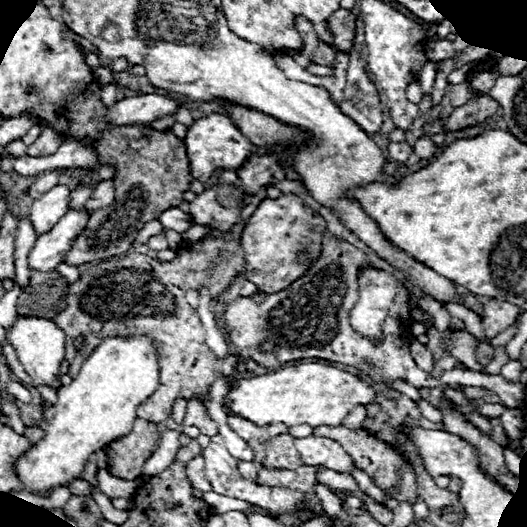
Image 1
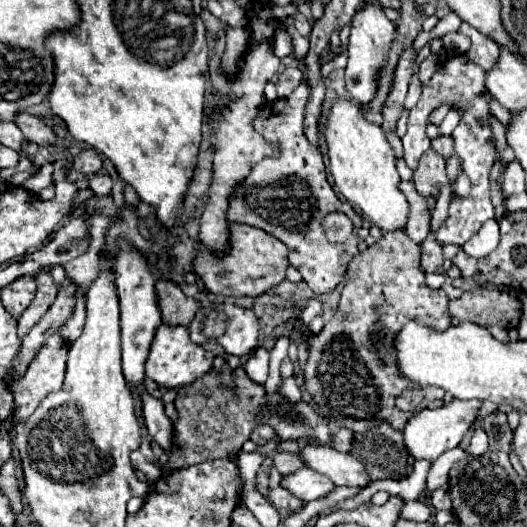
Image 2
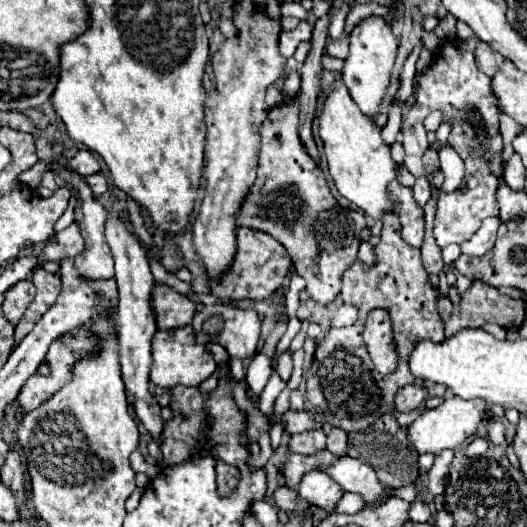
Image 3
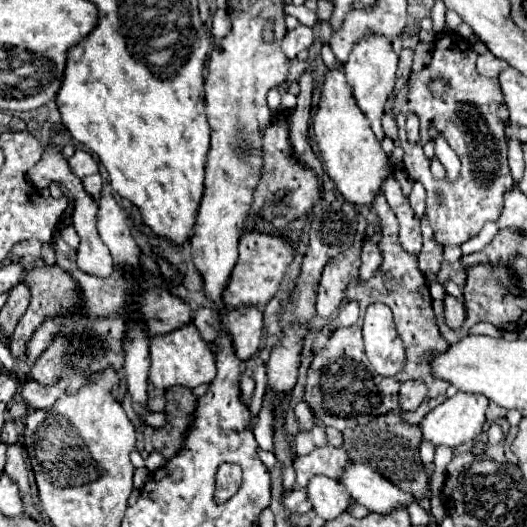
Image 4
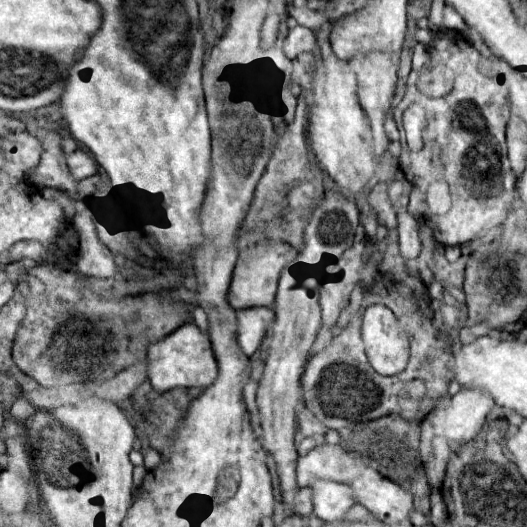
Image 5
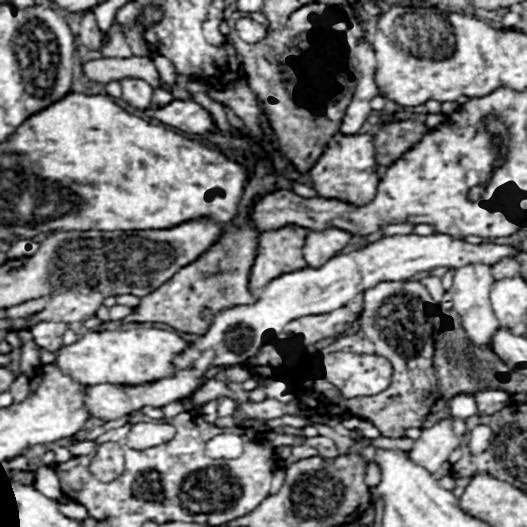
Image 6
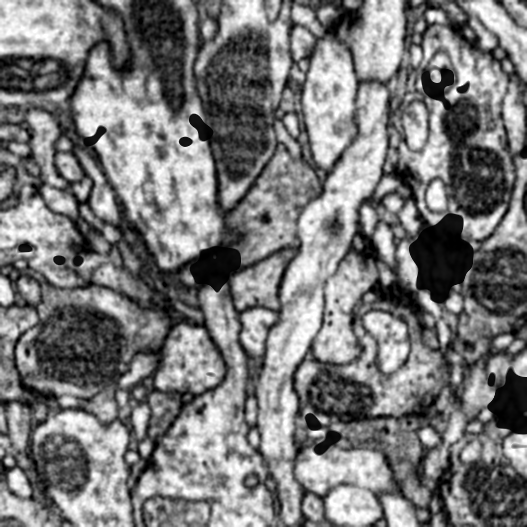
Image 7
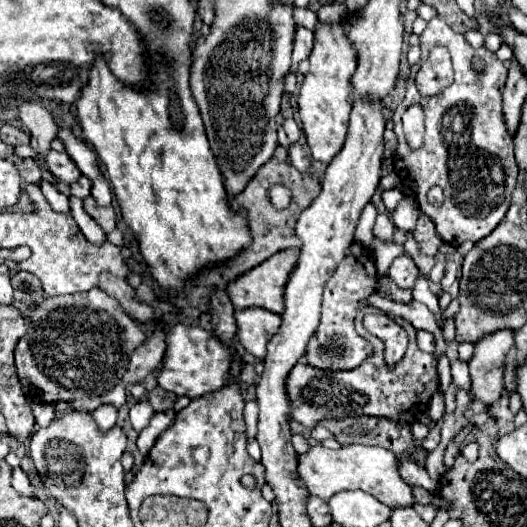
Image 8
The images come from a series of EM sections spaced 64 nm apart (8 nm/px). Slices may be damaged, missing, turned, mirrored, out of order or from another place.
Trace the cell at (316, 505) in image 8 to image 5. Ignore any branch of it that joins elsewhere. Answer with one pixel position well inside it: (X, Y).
(303, 504)

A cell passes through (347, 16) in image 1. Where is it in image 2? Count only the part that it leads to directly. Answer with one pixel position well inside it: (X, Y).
(17, 296)

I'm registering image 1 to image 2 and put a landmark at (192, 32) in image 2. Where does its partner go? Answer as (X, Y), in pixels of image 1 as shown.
(504, 289)

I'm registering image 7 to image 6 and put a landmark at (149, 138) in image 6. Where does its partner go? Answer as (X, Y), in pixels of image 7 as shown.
(122, 171)

